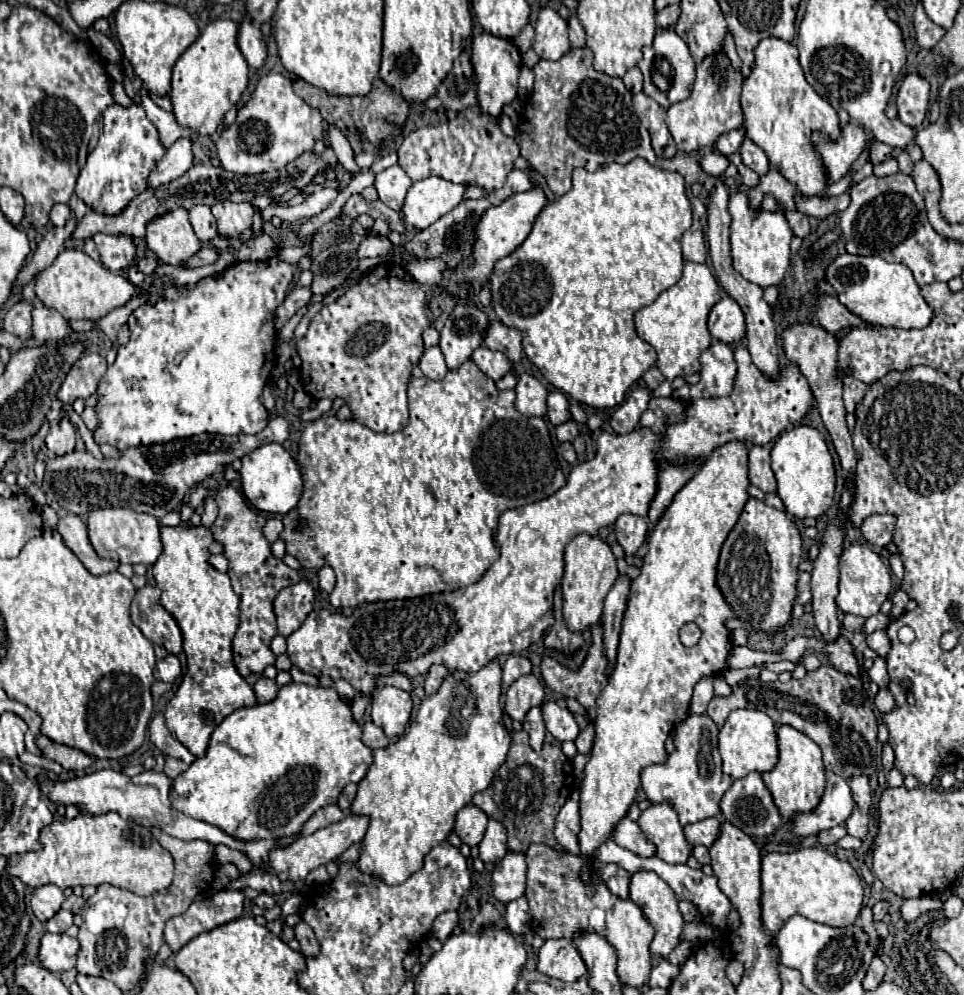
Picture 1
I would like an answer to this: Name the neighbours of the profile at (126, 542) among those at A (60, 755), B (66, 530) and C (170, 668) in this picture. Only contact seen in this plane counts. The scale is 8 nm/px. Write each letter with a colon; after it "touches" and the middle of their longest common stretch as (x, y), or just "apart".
A: apart
B: touches (93, 547)
C: apart

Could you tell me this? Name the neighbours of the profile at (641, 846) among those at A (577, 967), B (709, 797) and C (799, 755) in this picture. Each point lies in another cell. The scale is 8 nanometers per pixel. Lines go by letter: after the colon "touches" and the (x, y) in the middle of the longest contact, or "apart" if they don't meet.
A: apart
B: apart
C: apart

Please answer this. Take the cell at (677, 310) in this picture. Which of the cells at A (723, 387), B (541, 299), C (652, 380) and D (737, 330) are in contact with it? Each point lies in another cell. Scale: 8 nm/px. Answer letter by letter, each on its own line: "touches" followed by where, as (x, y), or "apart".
A: touches (701, 353)
B: touches (650, 304)
C: touches (661, 372)
D: touches (708, 316)

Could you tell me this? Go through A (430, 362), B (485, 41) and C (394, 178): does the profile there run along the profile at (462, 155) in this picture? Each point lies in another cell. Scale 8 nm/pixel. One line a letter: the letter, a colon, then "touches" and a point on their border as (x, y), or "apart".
A: apart
B: touches (483, 110)
C: touches (405, 172)

